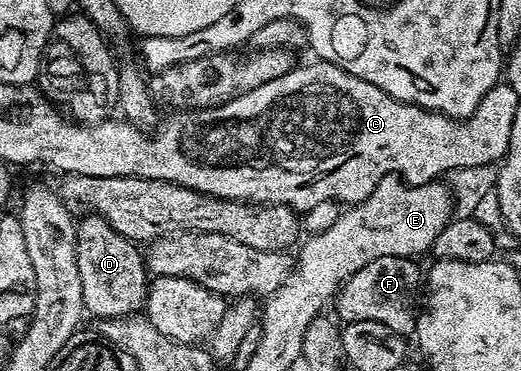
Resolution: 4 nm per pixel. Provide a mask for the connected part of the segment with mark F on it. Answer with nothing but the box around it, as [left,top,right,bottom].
[333,257,421,338]

